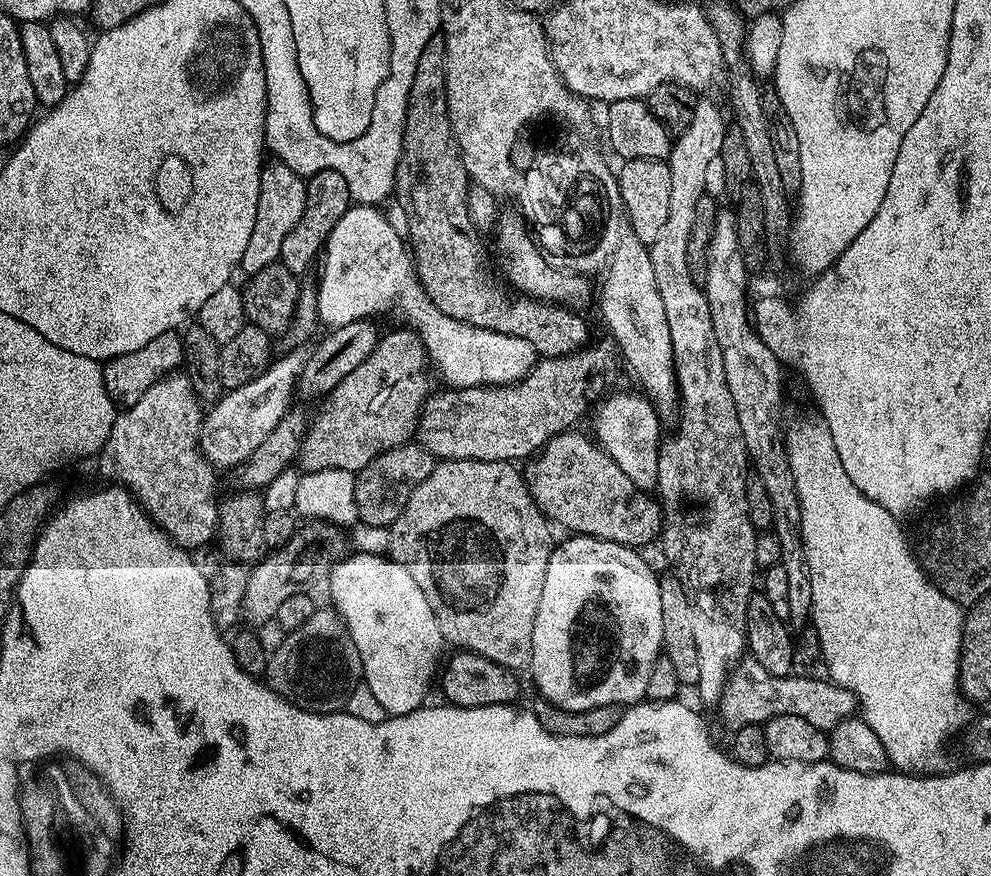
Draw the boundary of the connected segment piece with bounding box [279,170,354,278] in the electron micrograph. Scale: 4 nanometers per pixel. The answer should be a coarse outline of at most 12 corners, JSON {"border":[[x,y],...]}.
{"border":[[338,170],[307,177],[306,210],[279,263],[298,278],[353,207]]}

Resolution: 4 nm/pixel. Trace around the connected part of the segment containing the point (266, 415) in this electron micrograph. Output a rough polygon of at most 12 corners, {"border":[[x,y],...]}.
{"border":[[288,351],[204,412],[200,448],[242,463],[293,407],[306,356]]}

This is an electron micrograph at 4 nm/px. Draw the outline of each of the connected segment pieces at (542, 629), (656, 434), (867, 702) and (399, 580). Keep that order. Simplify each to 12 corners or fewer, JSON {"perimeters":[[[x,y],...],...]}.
{"perimeters":[[[555,545],[530,673],[562,710],[631,706],[662,655],[635,547]],[[641,393],[603,399],[597,443],[655,491],[662,418]],[[823,419],[783,433],[828,675],[905,774],[973,719],[965,609]],[[406,566],[327,573],[363,683],[388,716],[425,707],[446,641]]]}

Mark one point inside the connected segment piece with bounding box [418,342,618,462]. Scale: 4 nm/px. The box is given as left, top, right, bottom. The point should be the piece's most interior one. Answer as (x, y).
(514, 421)

